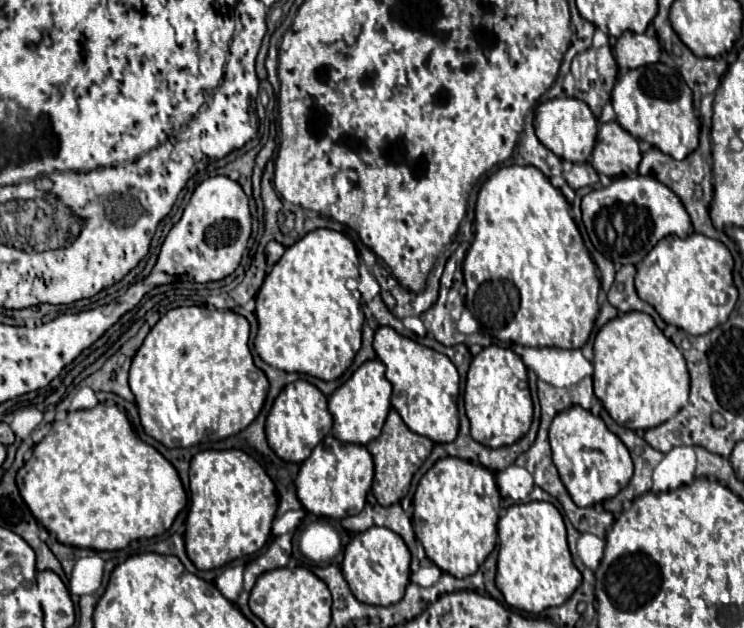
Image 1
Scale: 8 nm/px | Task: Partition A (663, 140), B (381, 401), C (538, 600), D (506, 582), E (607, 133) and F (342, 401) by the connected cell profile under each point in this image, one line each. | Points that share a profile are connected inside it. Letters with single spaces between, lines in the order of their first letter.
A
B F
C D
E

